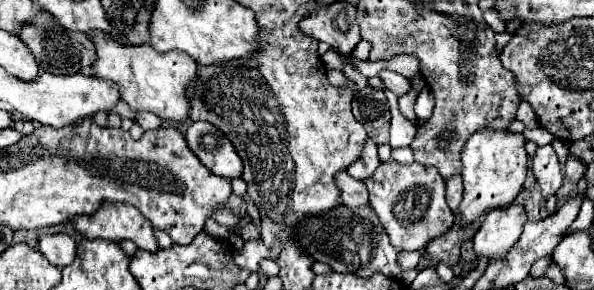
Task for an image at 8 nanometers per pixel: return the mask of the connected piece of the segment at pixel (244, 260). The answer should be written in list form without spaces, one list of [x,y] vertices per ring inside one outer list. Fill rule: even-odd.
[[[276,241],[272,247],[266,247],[262,243],[244,243],[242,249],[234,253],[234,261],[238,267],[246,267],[252,273],[262,273],[260,271],[260,261],[262,259],[276,259],[280,255],[280,241]]]

